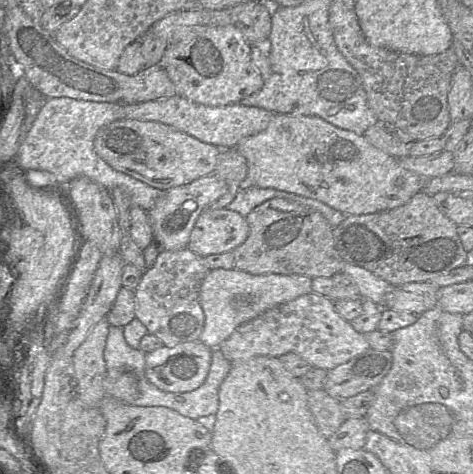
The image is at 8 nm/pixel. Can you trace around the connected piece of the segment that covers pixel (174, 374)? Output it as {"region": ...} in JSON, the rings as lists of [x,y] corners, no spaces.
{"region":[[[200,341],[162,346],[146,353],[145,377],[157,388],[166,392],[184,393],[200,387],[209,372],[212,349]]]}

